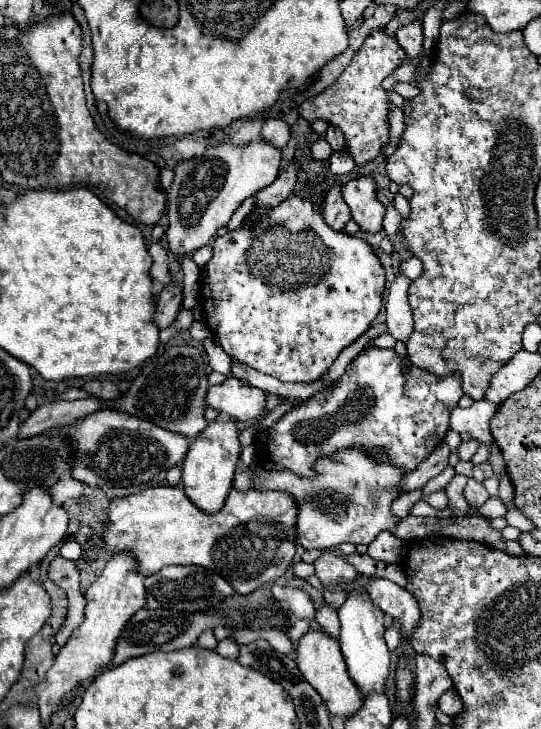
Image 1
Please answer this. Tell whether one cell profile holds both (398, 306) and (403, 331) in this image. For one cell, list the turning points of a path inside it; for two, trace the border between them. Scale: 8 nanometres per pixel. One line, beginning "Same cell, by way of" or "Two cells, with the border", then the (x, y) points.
Same cell, by way of (405, 319)

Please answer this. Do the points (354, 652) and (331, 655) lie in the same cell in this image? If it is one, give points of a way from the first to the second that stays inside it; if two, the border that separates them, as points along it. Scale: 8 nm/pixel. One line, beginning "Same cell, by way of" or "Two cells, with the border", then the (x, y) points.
Two cells, with the border (338, 639), (349, 674), (364, 695)

